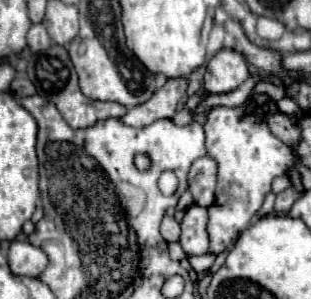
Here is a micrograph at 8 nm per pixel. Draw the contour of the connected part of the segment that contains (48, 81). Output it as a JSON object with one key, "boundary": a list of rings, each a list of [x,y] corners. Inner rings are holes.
{"boundary":[[[53,45],[51,49],[43,51],[43,53],[35,53],[29,57],[29,65],[27,65],[27,77],[31,79],[31,83],[37,89],[37,95],[43,95],[47,101],[51,101],[59,113],[63,115],[63,119],[67,121],[67,125],[71,129],[85,129],[85,127],[93,127],[97,121],[103,119],[117,119],[121,117],[127,109],[119,103],[101,103],[101,101],[91,101],[89,97],[85,97],[79,91],[77,85],[77,73],[73,69],[73,63],[69,59],[69,53],[65,47],[61,45]]]}

